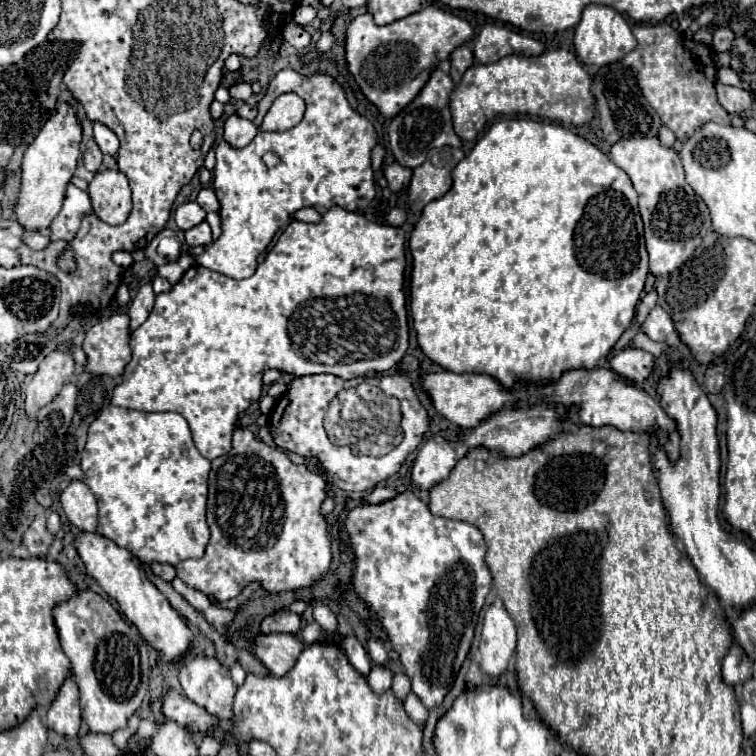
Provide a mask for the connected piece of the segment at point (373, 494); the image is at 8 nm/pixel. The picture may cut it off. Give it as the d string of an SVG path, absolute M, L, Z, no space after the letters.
M377 486L377 488L373 488L369 494L365 494L365 500L367 500L369 504L381 504L381 502L391 500L395 494L397 494L397 492L395 492L393 488L387 488L387 486Z

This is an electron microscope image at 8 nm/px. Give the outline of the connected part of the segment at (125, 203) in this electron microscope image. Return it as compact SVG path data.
M119 170L97 172L89 182L89 198L93 202L93 212L107 224L123 224L131 212L129 180Z

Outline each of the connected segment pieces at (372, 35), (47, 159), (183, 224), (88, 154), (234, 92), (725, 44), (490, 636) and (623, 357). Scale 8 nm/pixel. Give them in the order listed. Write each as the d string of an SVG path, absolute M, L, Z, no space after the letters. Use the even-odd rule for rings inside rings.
M423 8L407 18L395 20L393 24L387 26L377 26L371 18L369 12L359 14L347 28L347 64L351 74L355 76L357 84L361 86L361 92L379 108L379 112L387 118L397 116L415 96L417 92L421 92L421 88L425 86L425 82L429 80L429 72L437 62L437 54L443 48L443 44L447 44L449 40L461 40L461 44L469 42L473 38L473 30L471 24L457 18L451 12L445 12L441 8Z
M59 104L53 118L41 128L33 144L25 150L21 162L21 188L19 200L15 204L15 216L25 232L37 232L41 228L47 228L51 220L59 214L65 188L79 162L79 142L81 126L75 110L69 104Z
M185 202L175 212L175 222L181 230L189 230L205 220L205 210L197 202Z
M89 140L87 144L85 144L85 154L83 154L83 164L85 164L85 168L87 170L91 170L91 172L97 172L99 170L99 166L101 166L101 158L103 158L103 154L99 152L99 146L95 144L95 140Z
M235 84L235 86L231 86L229 88L229 94L231 98L235 98L235 100L249 100L249 96L253 94L251 92L251 86L249 84Z
M719 28L713 34L713 48L715 48L715 52L727 52L731 48L733 38L735 38L735 34L729 28Z
M495 602L487 610L483 620L483 632L479 644L481 672L487 676L501 676L515 654L515 642L517 642L515 622L511 620L503 604Z
M625 348L619 354L611 358L611 370L615 370L619 376L641 384L647 380L655 370L655 358L653 354L637 348Z

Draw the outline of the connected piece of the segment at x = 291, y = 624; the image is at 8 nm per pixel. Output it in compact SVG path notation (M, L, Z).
M277 610L261 620L261 632L265 634L273 634L273 632L297 634L299 628L301 628L301 618L289 610Z

